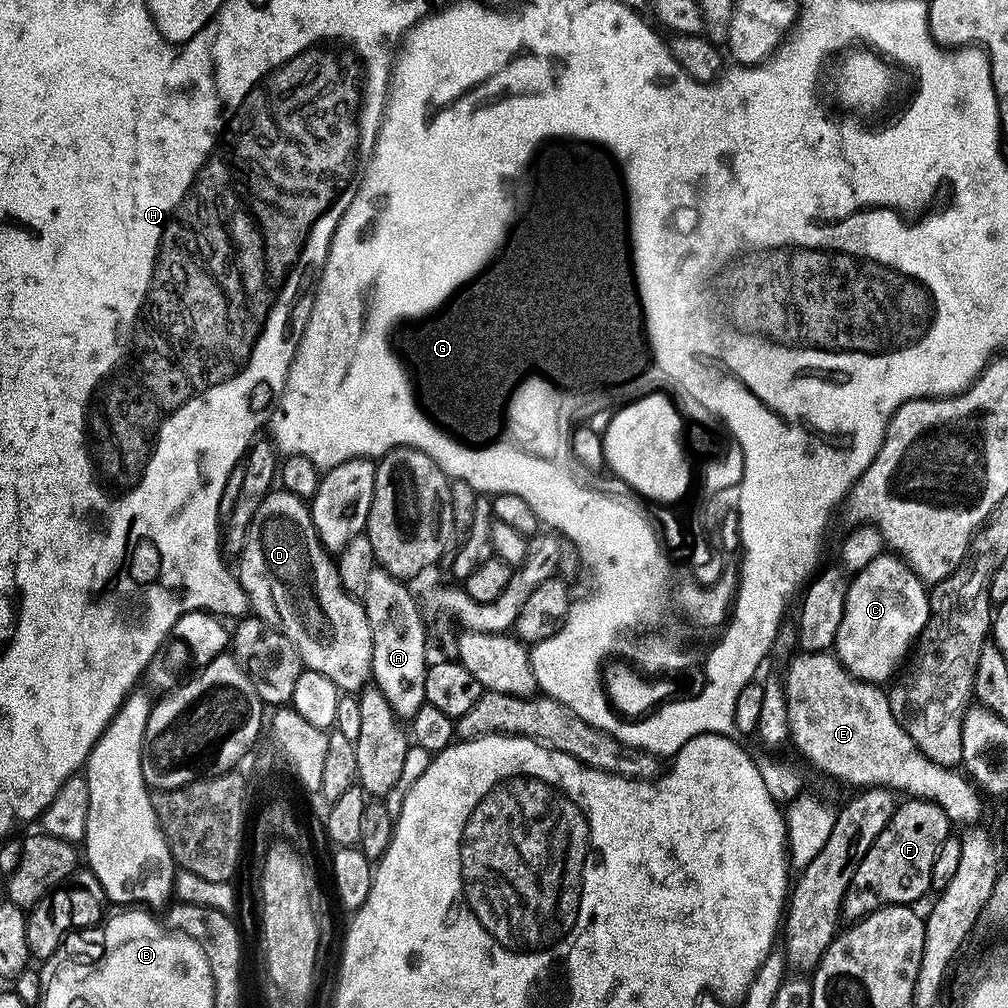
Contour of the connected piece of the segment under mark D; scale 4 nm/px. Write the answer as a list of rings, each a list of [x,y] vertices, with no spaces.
[[[269,492],[262,506],[254,510],[238,560],[240,584],[246,590],[251,611],[267,618],[290,638],[298,650],[301,665],[307,671],[326,674],[326,678],[345,693],[359,693],[369,683],[372,674],[372,624],[368,621],[363,603],[351,596],[340,581],[336,560],[320,543],[311,507],[289,492]]]

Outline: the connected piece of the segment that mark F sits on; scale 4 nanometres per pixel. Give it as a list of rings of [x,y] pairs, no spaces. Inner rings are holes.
[[[905,799],[897,803],[885,828],[881,831],[860,865],[854,870],[853,880],[845,892],[840,916],[855,922],[869,916],[885,904],[912,906],[932,888],[932,875],[940,845],[950,839],[954,824],[934,800]]]

